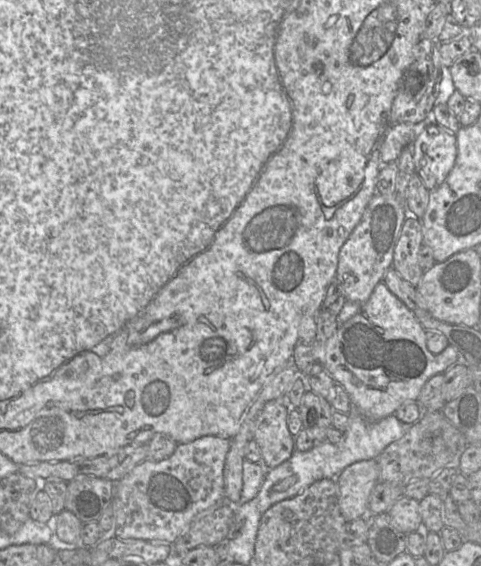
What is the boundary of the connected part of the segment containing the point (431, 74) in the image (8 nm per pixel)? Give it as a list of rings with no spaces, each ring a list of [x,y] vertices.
[[[422,37],[415,47],[415,58],[404,70],[390,110],[391,124],[418,124],[432,116],[442,80],[441,59],[438,41]]]

